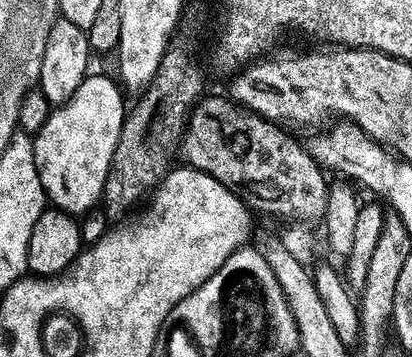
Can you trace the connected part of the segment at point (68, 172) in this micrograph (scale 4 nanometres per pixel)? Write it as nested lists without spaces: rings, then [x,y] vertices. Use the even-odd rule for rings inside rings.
[[[96,75],[86,77],[79,91],[71,95],[66,105],[54,108],[46,125],[32,138],[39,178],[42,179],[48,200],[58,210],[80,215],[79,213],[89,213],[96,205],[98,208],[102,204],[105,184],[111,175],[111,167],[127,116],[127,104],[125,105],[125,97],[121,91],[123,92],[122,86],[109,77],[96,77]]]

